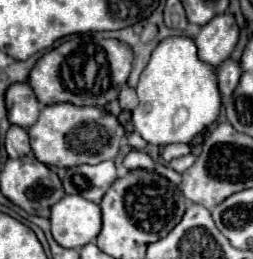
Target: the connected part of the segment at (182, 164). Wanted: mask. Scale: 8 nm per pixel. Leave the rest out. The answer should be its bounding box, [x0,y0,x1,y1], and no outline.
[168,155,196,173]

